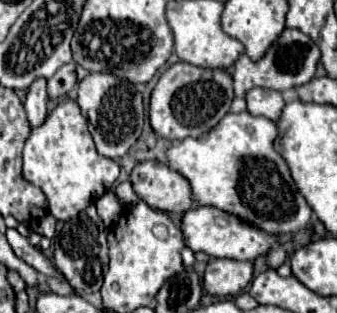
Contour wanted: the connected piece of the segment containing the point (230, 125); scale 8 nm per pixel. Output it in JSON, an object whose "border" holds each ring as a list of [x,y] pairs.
{"border":[[[249,112],[227,114],[201,138],[185,138],[167,150],[169,166],[181,172],[193,188],[197,204],[215,206],[269,234],[299,232],[311,218],[307,200],[299,194],[289,166],[275,150],[277,124]]]}

